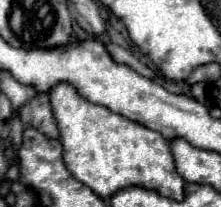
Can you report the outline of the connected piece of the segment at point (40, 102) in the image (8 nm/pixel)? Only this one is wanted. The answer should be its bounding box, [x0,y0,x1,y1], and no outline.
[18,93,60,139]

